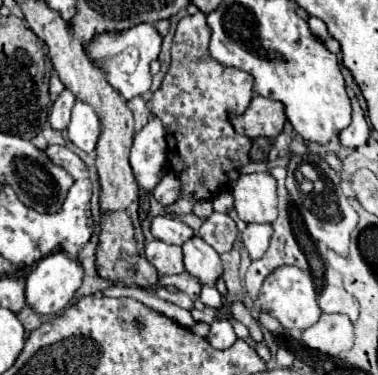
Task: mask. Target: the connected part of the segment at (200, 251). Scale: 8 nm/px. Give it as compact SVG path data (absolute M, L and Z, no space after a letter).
M198 236L184 242L182 250L184 250L184 266L186 266L186 270L202 286L204 284L216 286L216 282L222 278L222 272L224 272L218 252Z

